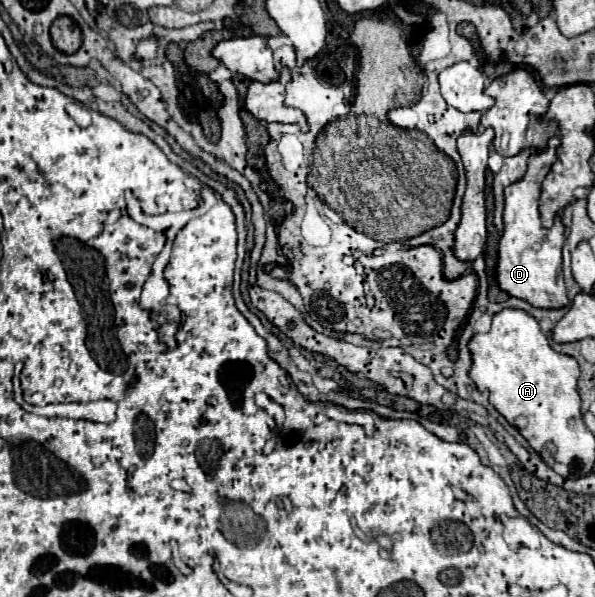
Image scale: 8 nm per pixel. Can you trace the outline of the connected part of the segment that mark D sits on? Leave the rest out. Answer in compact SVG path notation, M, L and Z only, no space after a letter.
M560 139L548 141L540 155L532 155L528 161L528 171L522 181L506 187L506 207L504 207L504 233L498 245L498 265L496 281L498 287L510 297L528 301L532 307L540 309L562 309L568 305L566 285L562 279L562 245L564 245L564 225L560 217L552 229L542 229L540 225L540 185L550 173L550 165L556 161L556 151Z

